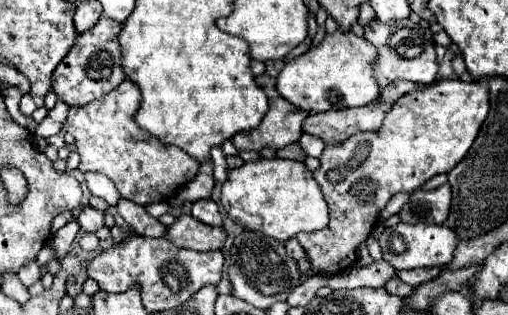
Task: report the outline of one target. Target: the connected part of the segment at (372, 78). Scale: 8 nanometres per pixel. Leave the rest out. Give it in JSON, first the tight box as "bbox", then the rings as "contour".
{"bbox":[276,31,380,113],"contour":[[[336,31],[332,35],[326,35],[318,47],[308,49],[294,61],[288,61],[276,79],[276,91],[288,103],[308,113],[364,107],[380,95],[380,85],[376,79],[376,61],[378,51],[364,37]]]}

